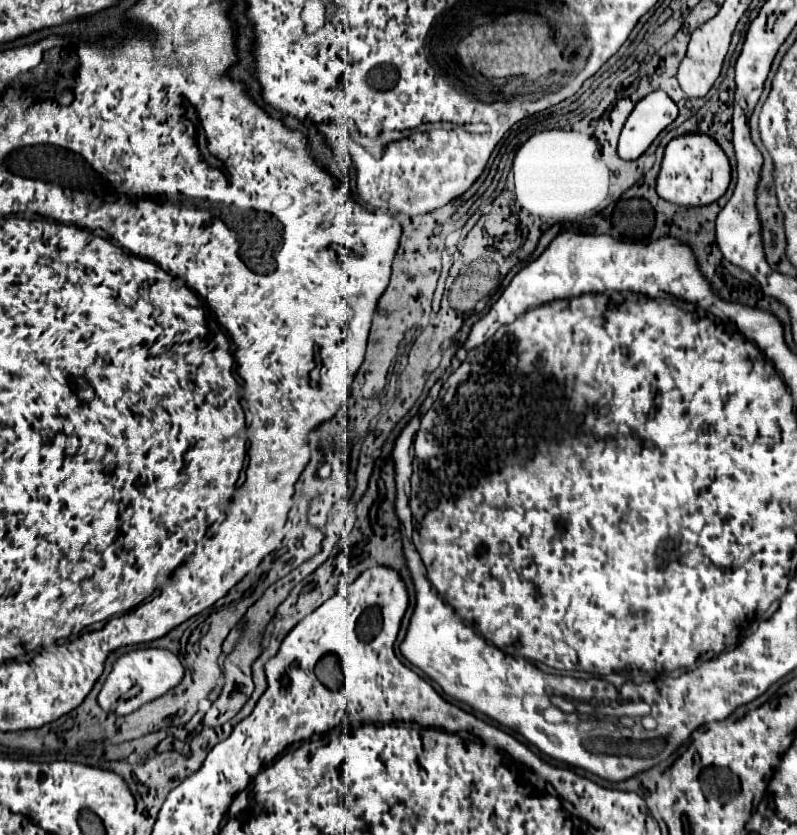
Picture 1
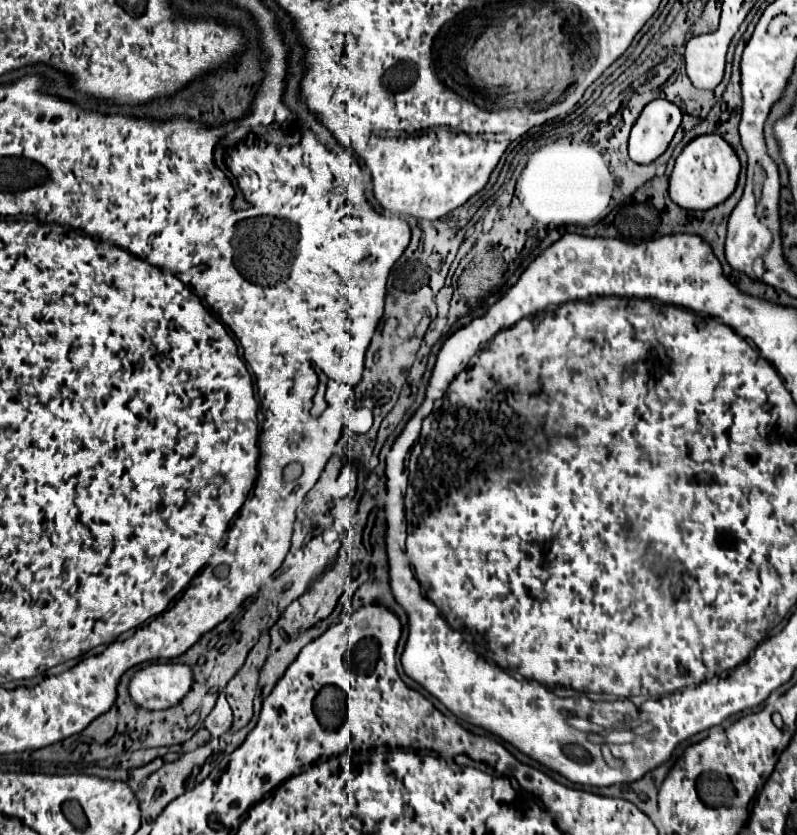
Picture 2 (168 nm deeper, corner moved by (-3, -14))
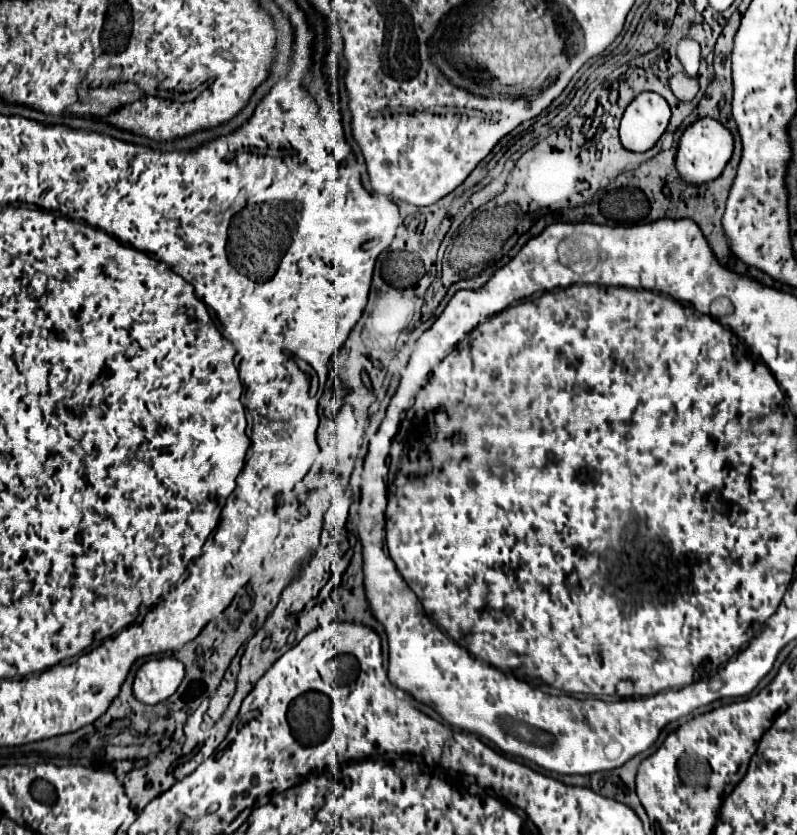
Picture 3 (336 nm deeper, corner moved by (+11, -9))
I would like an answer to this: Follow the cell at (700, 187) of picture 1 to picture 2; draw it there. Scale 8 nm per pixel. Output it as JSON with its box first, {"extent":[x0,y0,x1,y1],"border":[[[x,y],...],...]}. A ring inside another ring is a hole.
{"extent":[669,133,741,211],"border":[[[715,133],[701,135],[693,139],[677,157],[673,173],[669,177],[669,195],[671,201],[689,211],[705,211],[723,203],[737,187],[737,177],[741,171],[741,163],[735,151],[723,143],[723,139]]]}

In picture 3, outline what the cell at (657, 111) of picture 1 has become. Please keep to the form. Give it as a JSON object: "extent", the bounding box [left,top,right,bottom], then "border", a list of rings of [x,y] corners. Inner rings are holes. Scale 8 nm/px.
{"extent":[621,92,671,152],"border":[[[655,92],[639,94],[625,110],[621,118],[621,144],[633,152],[645,152],[665,132],[671,118],[669,104]]]}

